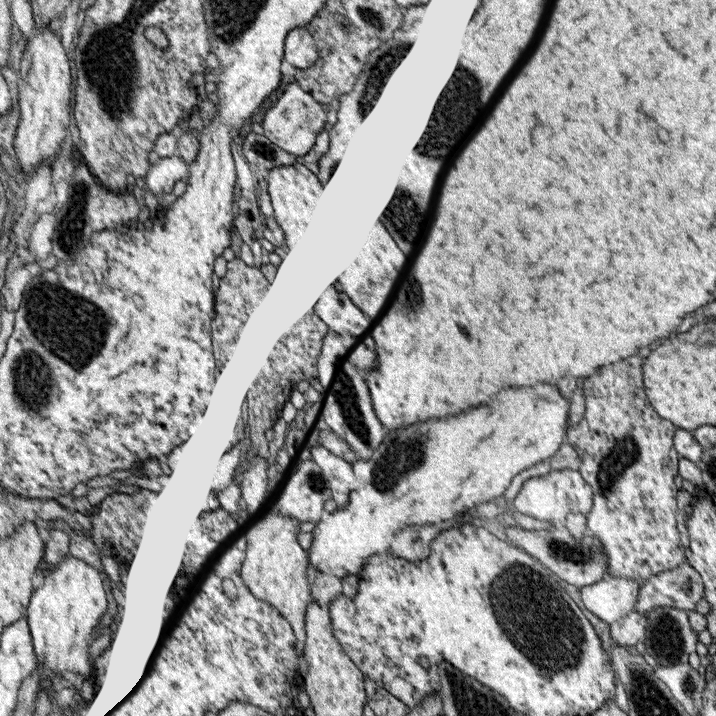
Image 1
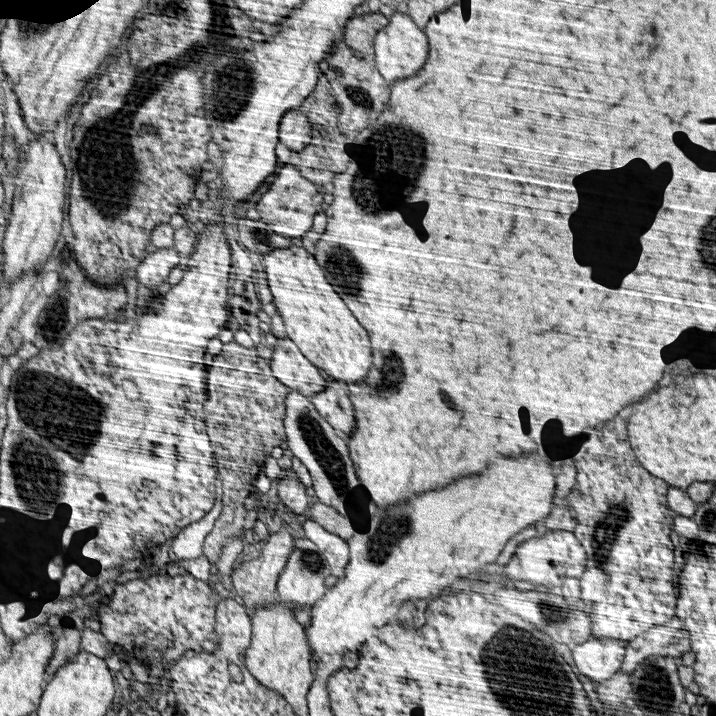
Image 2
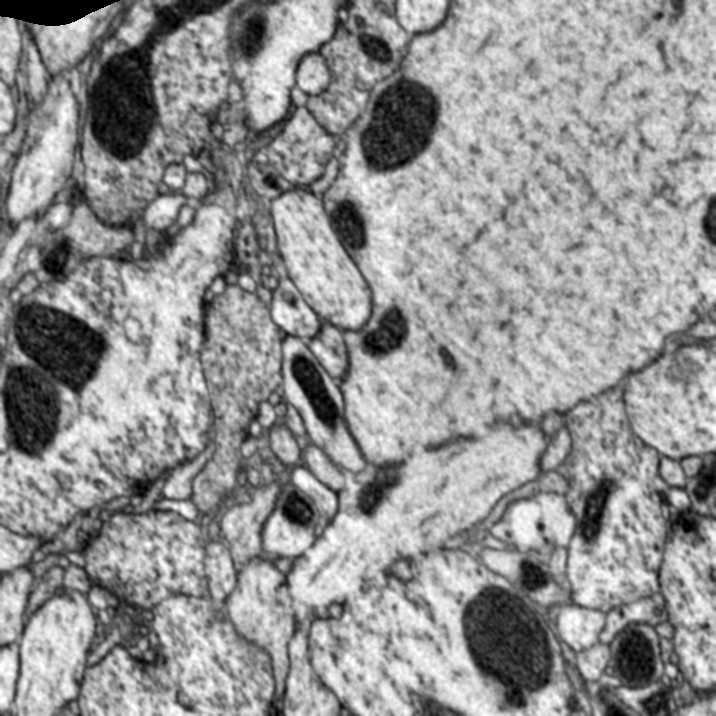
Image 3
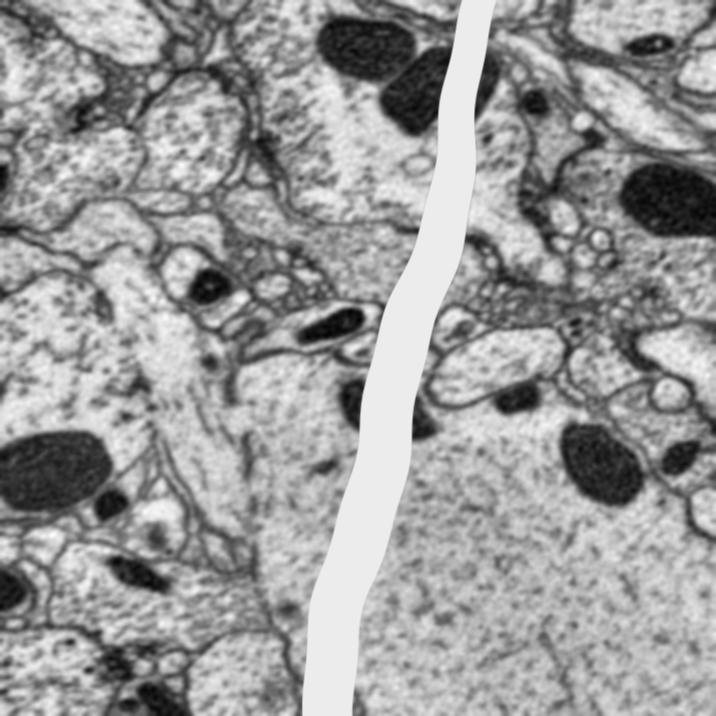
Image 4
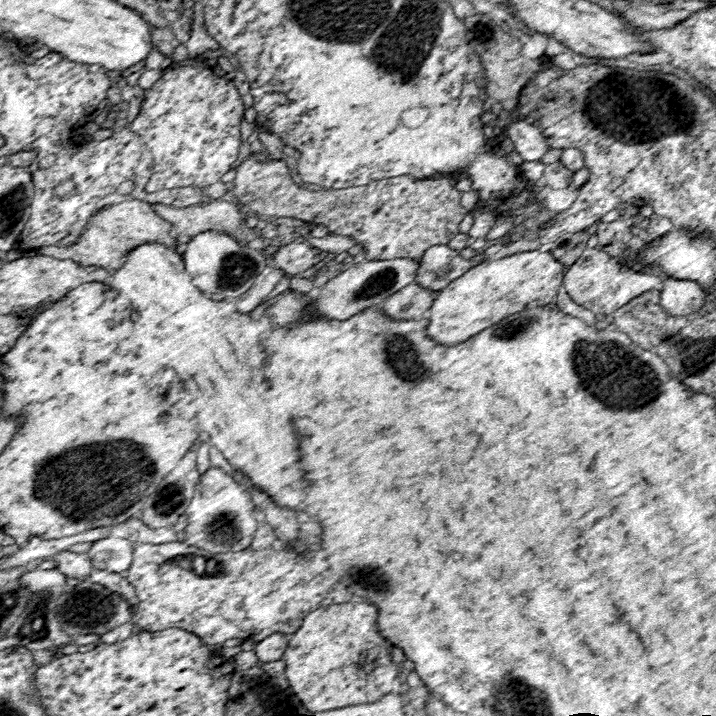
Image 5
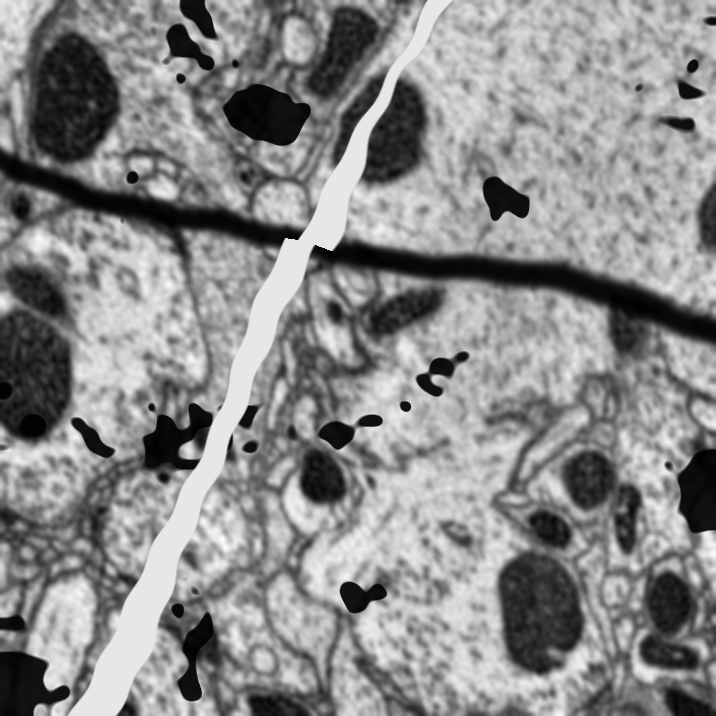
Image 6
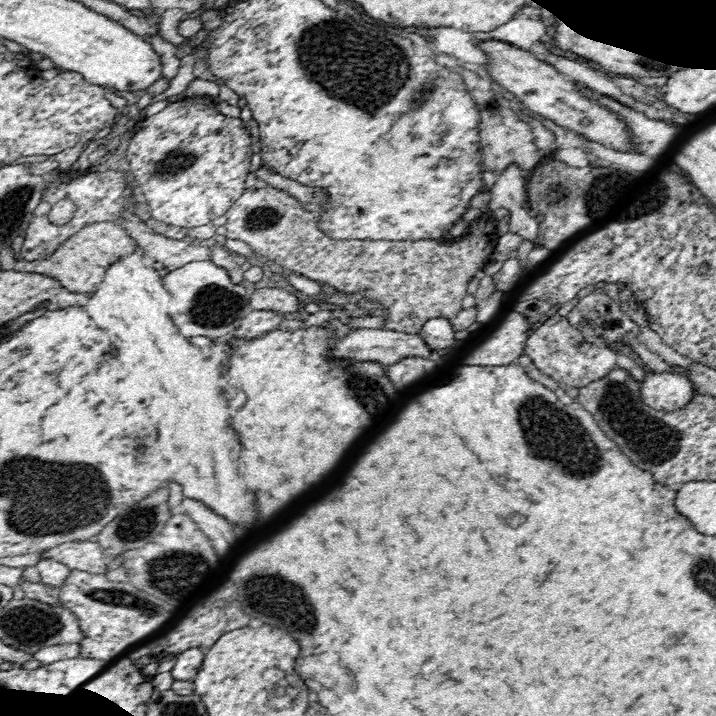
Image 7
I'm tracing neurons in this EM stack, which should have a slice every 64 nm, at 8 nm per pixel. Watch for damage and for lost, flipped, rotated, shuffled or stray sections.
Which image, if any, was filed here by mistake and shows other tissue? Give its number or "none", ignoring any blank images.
none

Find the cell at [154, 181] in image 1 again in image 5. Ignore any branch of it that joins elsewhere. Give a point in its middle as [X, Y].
[524, 136]

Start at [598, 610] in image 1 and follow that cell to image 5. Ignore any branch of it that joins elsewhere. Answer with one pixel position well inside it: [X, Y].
[112, 554]

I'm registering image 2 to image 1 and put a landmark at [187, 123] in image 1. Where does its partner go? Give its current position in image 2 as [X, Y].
[179, 210]

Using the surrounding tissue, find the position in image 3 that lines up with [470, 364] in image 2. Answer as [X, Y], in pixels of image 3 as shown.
[468, 319]

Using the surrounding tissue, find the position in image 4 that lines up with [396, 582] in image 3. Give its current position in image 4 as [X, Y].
[132, 372]

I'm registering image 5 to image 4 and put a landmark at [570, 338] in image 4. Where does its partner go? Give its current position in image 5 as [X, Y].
[564, 256]

